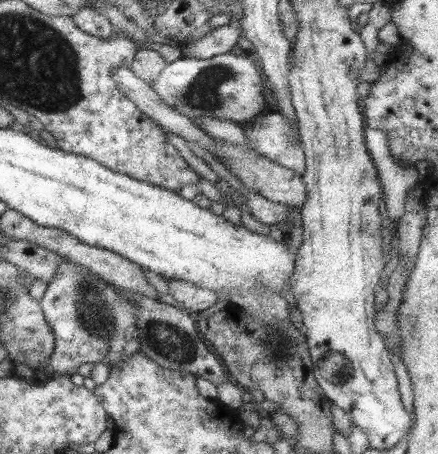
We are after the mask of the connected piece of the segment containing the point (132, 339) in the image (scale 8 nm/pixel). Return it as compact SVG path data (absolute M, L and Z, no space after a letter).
M63 257L63 262L59 264L54 277L47 283L47 289L39 304L42 314L47 314L47 322L51 322L51 331L55 330L54 353L50 355L49 362L46 362L47 367L42 368L49 377L70 376L76 373L79 366L86 364L103 363L111 368L118 368L141 350L136 326L137 306L127 303L118 292L115 292L111 284L103 282L86 267L71 262L68 257Z

